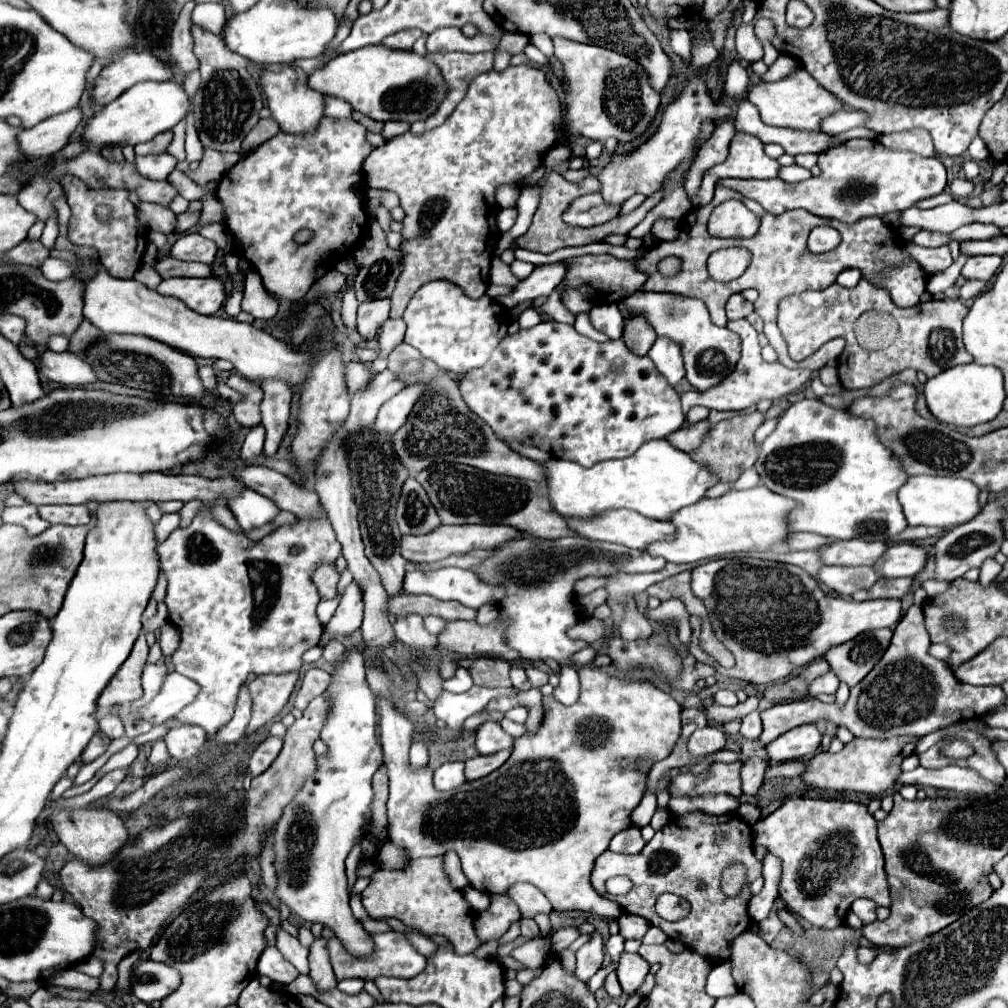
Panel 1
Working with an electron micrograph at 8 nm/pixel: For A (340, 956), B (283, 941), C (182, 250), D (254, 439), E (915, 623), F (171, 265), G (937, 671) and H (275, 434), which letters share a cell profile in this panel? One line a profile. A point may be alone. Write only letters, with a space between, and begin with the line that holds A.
A
B
C
D
E G
F
H

